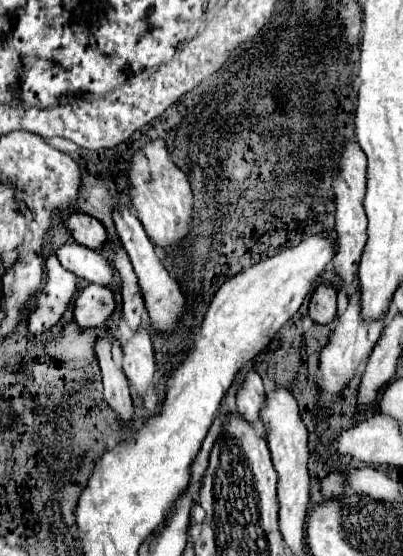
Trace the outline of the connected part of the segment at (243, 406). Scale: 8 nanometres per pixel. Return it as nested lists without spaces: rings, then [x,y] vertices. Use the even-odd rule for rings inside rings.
[[[246,372],[242,376],[242,384],[236,390],[236,406],[238,412],[250,422],[250,424],[258,424],[256,428],[260,432],[264,432],[264,428],[260,426],[260,418],[258,412],[264,404],[264,386],[262,386],[262,378],[258,378],[256,372]]]

